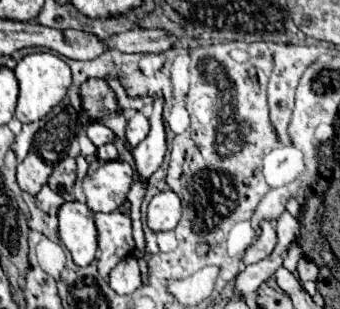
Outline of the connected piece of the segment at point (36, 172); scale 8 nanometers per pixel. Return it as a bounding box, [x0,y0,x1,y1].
[17,151,51,195]

